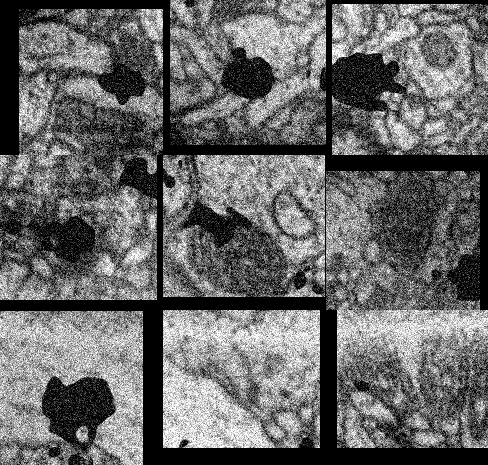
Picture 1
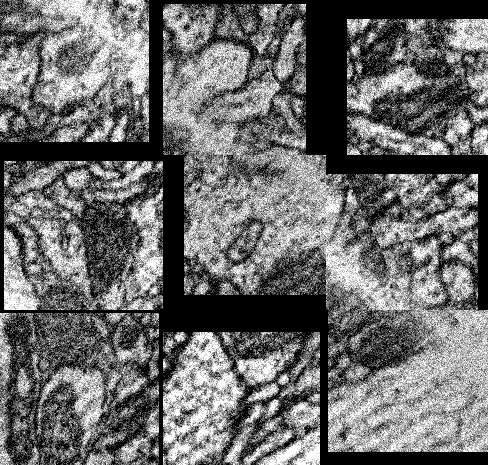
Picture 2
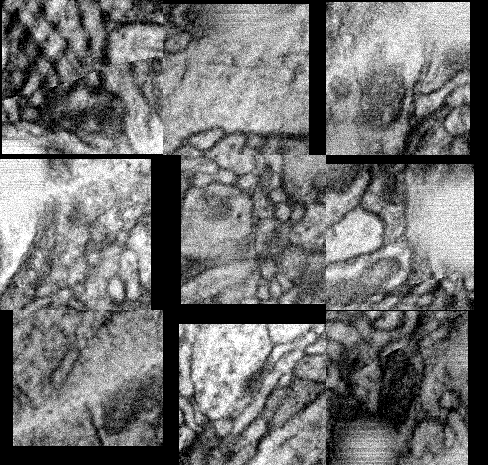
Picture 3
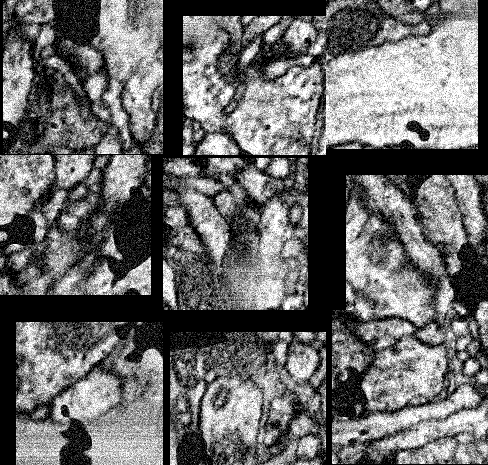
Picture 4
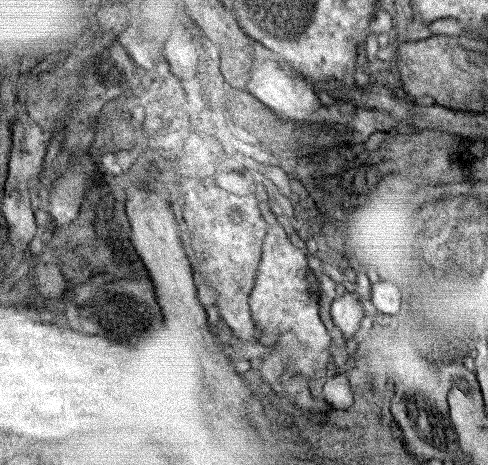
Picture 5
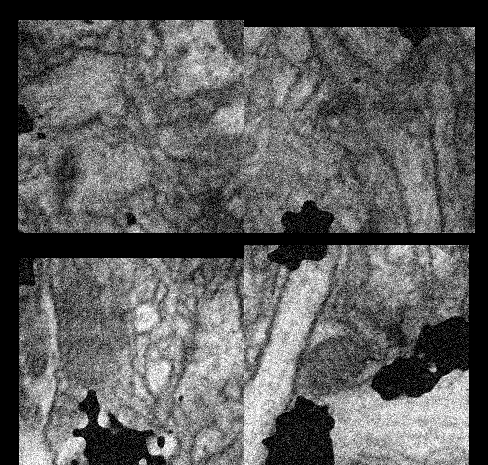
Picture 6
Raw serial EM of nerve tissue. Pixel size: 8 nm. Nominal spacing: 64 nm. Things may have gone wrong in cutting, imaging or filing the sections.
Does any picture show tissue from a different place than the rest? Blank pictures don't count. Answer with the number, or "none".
none

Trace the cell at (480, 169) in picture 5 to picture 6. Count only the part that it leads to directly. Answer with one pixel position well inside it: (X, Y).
(32, 188)

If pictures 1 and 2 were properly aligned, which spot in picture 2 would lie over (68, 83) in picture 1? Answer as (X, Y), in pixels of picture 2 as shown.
(451, 65)

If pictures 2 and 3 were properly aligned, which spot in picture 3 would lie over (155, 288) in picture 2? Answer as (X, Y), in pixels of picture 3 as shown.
(445, 412)

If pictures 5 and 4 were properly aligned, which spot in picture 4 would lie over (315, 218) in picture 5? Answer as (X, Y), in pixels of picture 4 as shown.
(216, 71)

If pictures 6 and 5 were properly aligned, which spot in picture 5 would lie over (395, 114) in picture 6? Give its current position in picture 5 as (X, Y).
(52, 82)

